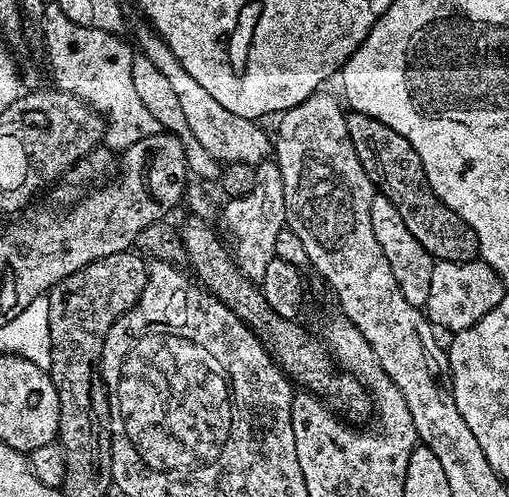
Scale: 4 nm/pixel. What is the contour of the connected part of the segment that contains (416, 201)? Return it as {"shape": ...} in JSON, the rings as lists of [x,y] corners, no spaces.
{"shape":[[[350,111],[345,121],[359,160],[363,162],[363,170],[369,172],[380,195],[386,196],[395,210],[399,210],[399,218],[403,218],[407,230],[411,230],[415,242],[419,242],[419,246],[423,246],[434,261],[467,263],[478,259],[475,230],[433,192],[423,162],[419,154],[415,154],[415,146],[411,146],[403,134],[395,134],[391,126],[371,118],[365,112]]]}

